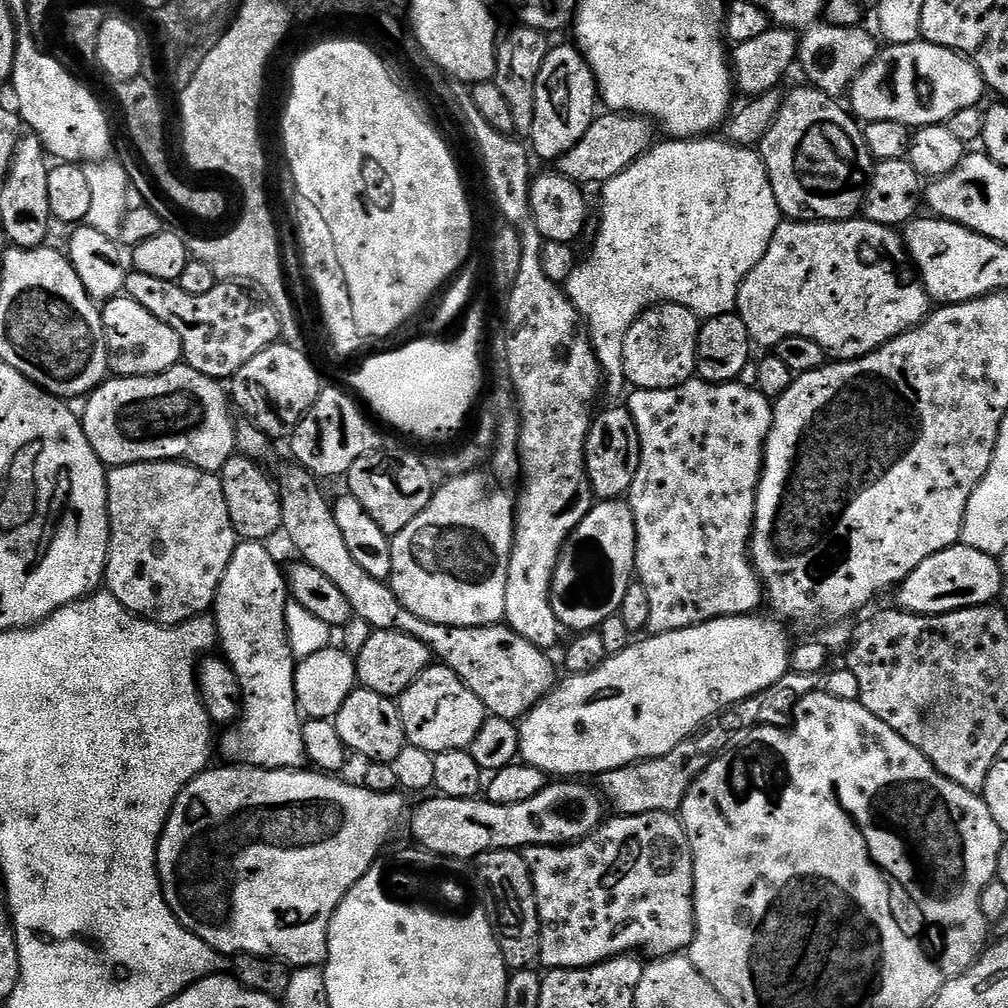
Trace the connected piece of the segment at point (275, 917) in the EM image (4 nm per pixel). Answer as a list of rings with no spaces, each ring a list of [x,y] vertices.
[[[238,764],[235,766],[224,766],[228,768],[209,767],[207,770],[195,776],[182,791],[178,794],[178,798],[172,807],[172,813],[168,816],[168,821],[164,827],[164,832],[160,836],[160,845],[156,851],[156,869],[160,872],[160,891],[164,894],[164,900],[170,906],[173,914],[180,919],[182,926],[186,926],[186,930],[190,930],[194,934],[198,934],[198,938],[202,938],[202,942],[206,942],[214,950],[221,952],[225,958],[235,958],[240,953],[254,954],[255,956],[271,956],[274,960],[283,960],[289,966],[296,968],[310,968],[313,966],[323,965],[324,961],[328,959],[328,923],[332,921],[334,910],[342,902],[344,895],[355,886],[357,882],[364,876],[368,875],[373,864],[377,863],[380,852],[380,847],[391,838],[396,832],[396,827],[400,824],[400,819],[405,819],[406,808],[404,812],[405,797],[399,791],[392,791],[388,793],[374,793],[368,788],[361,786],[359,783],[347,784],[346,781],[340,780],[344,778],[337,778],[332,774],[325,774],[319,770],[293,770],[291,768],[251,768],[249,764]]]

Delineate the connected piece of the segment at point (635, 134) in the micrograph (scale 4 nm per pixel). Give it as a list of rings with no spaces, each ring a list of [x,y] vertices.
[[[605,111],[592,121],[590,130],[582,134],[582,142],[571,148],[558,161],[558,168],[570,180],[581,186],[596,184],[603,186],[610,178],[622,174],[642,154],[646,154],[654,143],[653,125],[642,116],[633,116],[623,112]]]

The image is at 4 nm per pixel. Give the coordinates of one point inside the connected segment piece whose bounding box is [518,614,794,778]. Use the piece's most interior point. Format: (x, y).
(638, 705)

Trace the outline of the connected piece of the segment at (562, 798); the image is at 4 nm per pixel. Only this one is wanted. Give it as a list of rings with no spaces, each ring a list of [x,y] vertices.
[[[552,782],[543,788],[530,802],[518,802],[518,806],[494,806],[486,798],[463,800],[450,798],[439,794],[433,795],[433,800],[424,800],[416,809],[411,809],[412,836],[419,847],[426,852],[439,856],[449,856],[465,862],[475,861],[483,852],[493,852],[499,848],[523,850],[530,844],[575,844],[596,831],[605,819],[606,804],[601,793],[588,782]]]

